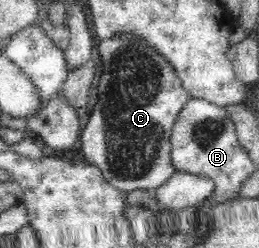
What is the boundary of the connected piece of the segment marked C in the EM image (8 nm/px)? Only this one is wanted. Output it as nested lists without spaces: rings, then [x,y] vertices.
[[[116,35],[112,39],[100,41],[98,54],[102,65],[97,87],[98,101],[80,134],[80,154],[92,165],[102,169],[102,177],[122,192],[158,188],[177,172],[171,158],[171,132],[190,96],[174,67],[154,51],[154,47],[146,46],[138,39],[130,39],[130,35]]]

